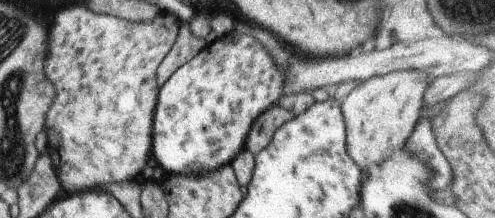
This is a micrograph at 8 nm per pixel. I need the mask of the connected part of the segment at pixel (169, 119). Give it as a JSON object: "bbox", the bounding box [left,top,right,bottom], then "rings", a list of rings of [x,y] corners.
{"bbox":[151,31,282,175],"rings":[[[236,31],[217,37],[159,87],[151,160],[163,174],[188,175],[206,174],[231,163],[245,149],[246,138],[256,118],[279,101],[282,84],[282,72],[258,40]]]}

